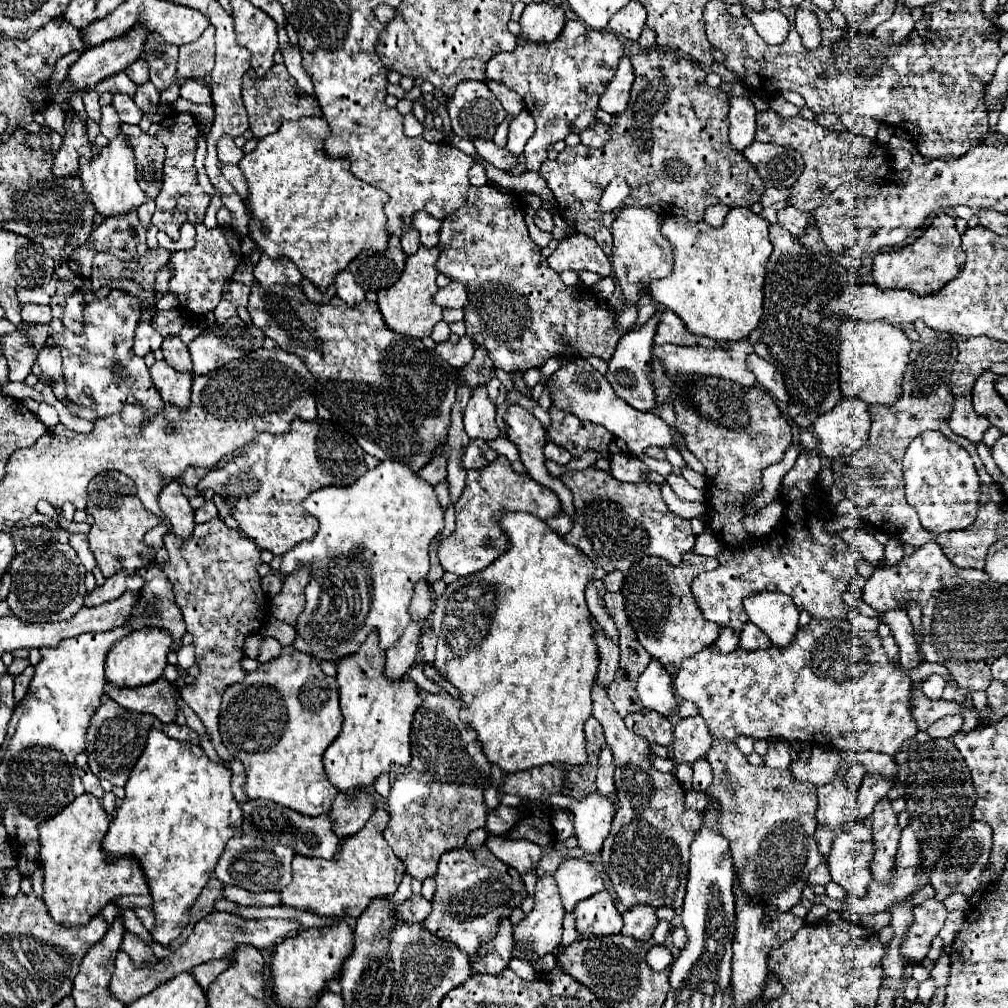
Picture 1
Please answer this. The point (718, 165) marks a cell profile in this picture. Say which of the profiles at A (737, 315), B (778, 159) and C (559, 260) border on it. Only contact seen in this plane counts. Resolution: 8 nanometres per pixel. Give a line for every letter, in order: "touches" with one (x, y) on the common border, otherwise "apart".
A: touches (686, 217)
B: touches (755, 169)
C: touches (595, 242)

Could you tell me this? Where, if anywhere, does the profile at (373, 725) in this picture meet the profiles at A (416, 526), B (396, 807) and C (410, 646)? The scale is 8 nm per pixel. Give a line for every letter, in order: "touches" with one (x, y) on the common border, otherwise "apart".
A: touches (362, 642)
B: touches (410, 736)
C: touches (385, 671)

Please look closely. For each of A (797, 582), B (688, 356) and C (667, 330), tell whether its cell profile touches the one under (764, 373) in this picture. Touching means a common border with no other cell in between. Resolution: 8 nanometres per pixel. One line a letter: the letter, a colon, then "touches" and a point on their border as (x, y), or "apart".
A: touches (766, 391)
B: touches (749, 370)
C: apart

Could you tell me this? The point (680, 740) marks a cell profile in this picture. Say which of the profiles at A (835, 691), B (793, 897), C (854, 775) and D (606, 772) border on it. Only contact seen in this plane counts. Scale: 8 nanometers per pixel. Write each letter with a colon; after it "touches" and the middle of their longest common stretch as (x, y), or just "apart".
A: touches (707, 727)
B: touches (709, 748)
C: apart
D: apart

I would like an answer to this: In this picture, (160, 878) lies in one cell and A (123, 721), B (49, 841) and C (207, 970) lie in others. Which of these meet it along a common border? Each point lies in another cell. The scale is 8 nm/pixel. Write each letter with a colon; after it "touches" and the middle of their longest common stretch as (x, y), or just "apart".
A: touches (141, 752)
B: touches (123, 855)
C: apart

